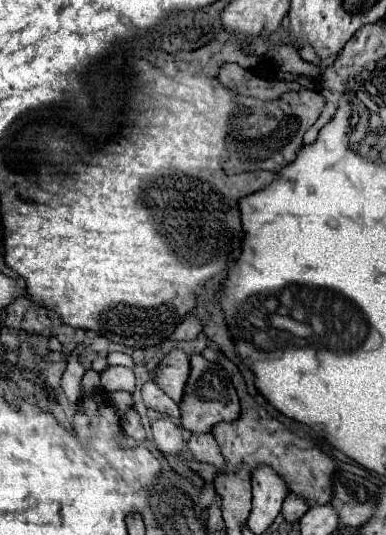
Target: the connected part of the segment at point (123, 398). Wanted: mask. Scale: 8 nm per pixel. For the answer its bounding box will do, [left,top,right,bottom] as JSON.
[110,391,132,415]

